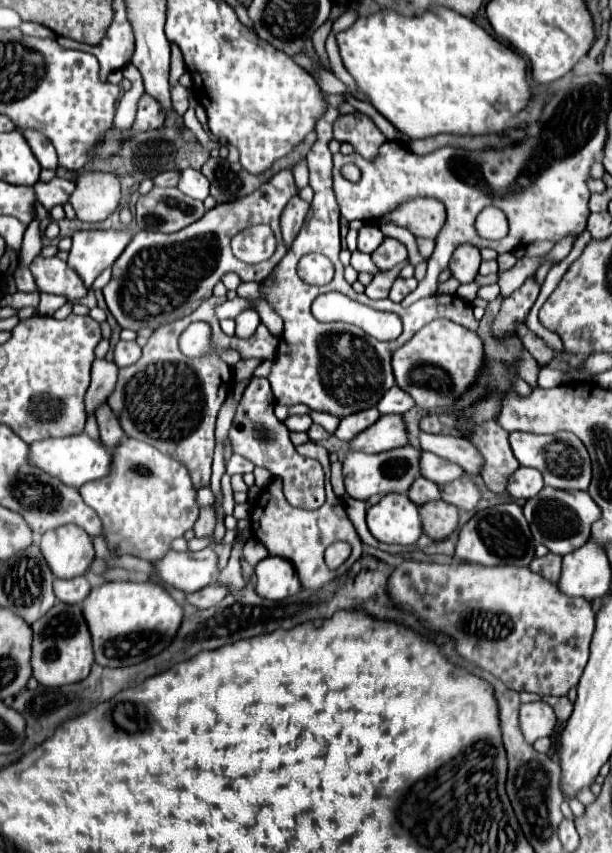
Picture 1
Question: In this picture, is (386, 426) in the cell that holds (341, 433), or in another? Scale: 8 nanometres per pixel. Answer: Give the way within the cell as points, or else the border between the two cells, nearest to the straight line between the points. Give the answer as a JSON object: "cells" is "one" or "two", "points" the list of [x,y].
{"cells":"two","points":[[348,442],[371,425],[374,425],[382,414]]}

